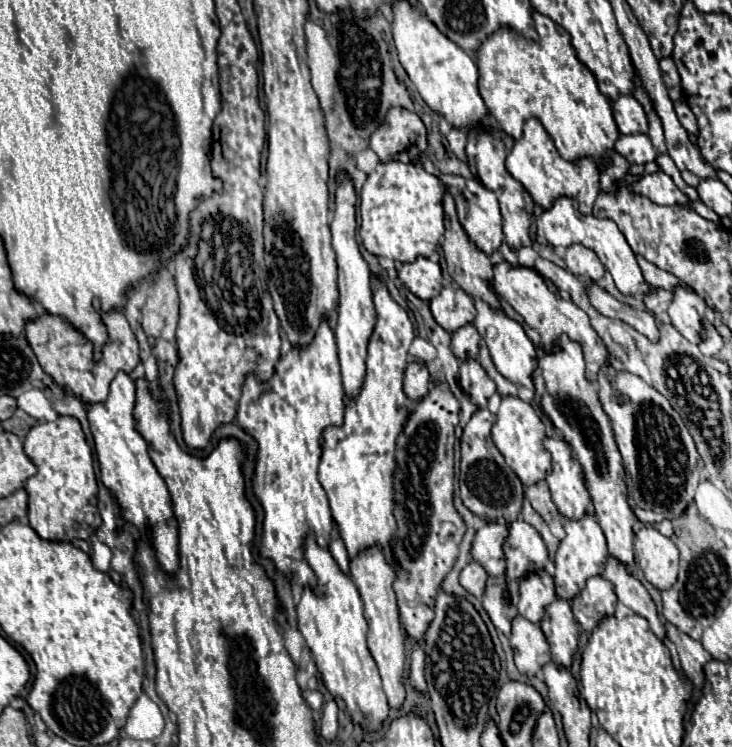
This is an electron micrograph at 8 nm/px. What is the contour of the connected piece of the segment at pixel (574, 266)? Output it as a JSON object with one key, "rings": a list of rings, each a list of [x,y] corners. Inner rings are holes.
{"rings":[[[582,244],[570,246],[566,250],[564,262],[566,262],[566,268],[574,276],[584,276],[584,278],[590,278],[594,282],[600,280],[604,276],[604,272],[606,272],[606,268],[598,260],[598,256],[592,250],[588,250],[586,246],[582,246]]]}

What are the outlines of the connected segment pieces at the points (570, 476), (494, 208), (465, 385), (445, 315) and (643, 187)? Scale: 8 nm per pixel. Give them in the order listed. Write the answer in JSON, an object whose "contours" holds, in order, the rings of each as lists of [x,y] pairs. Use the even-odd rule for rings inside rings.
{"contours":[[[[546,438],[544,448],[552,456],[552,470],[546,476],[552,502],[562,516],[580,520],[590,510],[590,494],[586,490],[582,466],[576,462],[570,446],[564,440]]],[[[422,155],[415,161],[420,164],[427,172],[438,176],[441,182],[446,184],[448,192],[452,194],[454,202],[456,202],[456,210],[458,210],[458,220],[464,228],[464,232],[468,234],[468,238],[476,244],[476,248],[480,248],[484,254],[492,254],[494,250],[500,248],[502,240],[504,240],[504,232],[502,232],[502,214],[498,208],[498,198],[494,196],[494,192],[486,190],[478,180],[466,180],[462,176],[443,175],[438,172],[436,163],[434,163],[427,155]]],[[[466,360],[460,364],[460,386],[478,408],[486,408],[488,398],[496,392],[494,380],[486,376],[484,368],[476,360]]],[[[444,288],[436,298],[430,300],[430,308],[432,308],[436,322],[442,328],[446,328],[448,332],[450,332],[450,324],[452,324],[454,304],[456,304],[456,290],[454,288]]],[[[662,170],[656,174],[644,174],[640,180],[630,184],[630,192],[638,192],[662,206],[670,204],[670,188],[674,188],[674,182]]]]}

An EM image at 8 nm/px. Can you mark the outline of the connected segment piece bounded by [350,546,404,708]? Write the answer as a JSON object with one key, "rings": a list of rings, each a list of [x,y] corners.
{"rings":[[[370,546],[362,552],[358,552],[358,556],[350,558],[350,576],[354,578],[358,592],[362,596],[364,602],[364,618],[368,622],[368,650],[372,652],[380,676],[382,676],[382,684],[384,684],[384,692],[388,696],[388,704],[392,708],[398,708],[404,702],[404,686],[402,686],[402,674],[404,674],[404,636],[402,636],[402,626],[400,626],[400,618],[398,618],[398,604],[396,604],[396,596],[392,590],[392,582],[394,582],[394,568],[388,564],[382,548],[378,546]]]}

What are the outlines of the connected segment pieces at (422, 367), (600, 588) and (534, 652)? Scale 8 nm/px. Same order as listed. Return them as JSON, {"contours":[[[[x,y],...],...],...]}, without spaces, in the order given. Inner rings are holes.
{"contours":[[[[410,362],[404,374],[404,392],[412,400],[420,400],[430,390],[430,374],[426,364]]],[[[592,576],[586,580],[586,588],[572,600],[572,612],[576,622],[586,632],[592,632],[598,620],[614,614],[616,602],[612,584],[602,576]]],[[[518,616],[512,622],[512,636],[510,644],[514,648],[514,662],[520,674],[536,676],[544,664],[552,660],[548,642],[540,630],[540,626],[532,624],[530,620]]]]}

